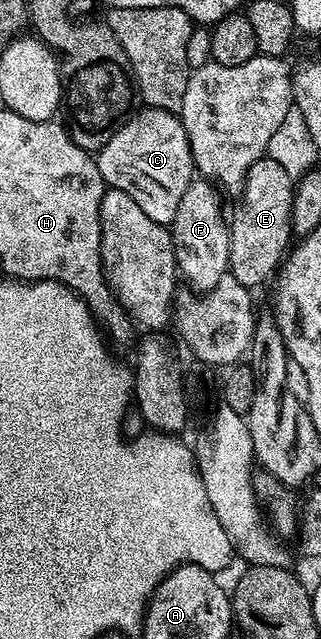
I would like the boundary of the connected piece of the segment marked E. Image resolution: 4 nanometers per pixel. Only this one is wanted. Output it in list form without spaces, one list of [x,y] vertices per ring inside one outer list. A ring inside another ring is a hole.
[[[269,158],[255,162],[248,170],[246,181],[242,183],[241,193],[237,197],[238,209],[234,216],[232,212],[232,219],[229,221],[228,274],[248,289],[257,290],[269,276],[271,279],[277,273],[284,253],[291,247],[290,215],[295,187],[295,177],[290,176],[288,170],[280,166],[280,162]]]

